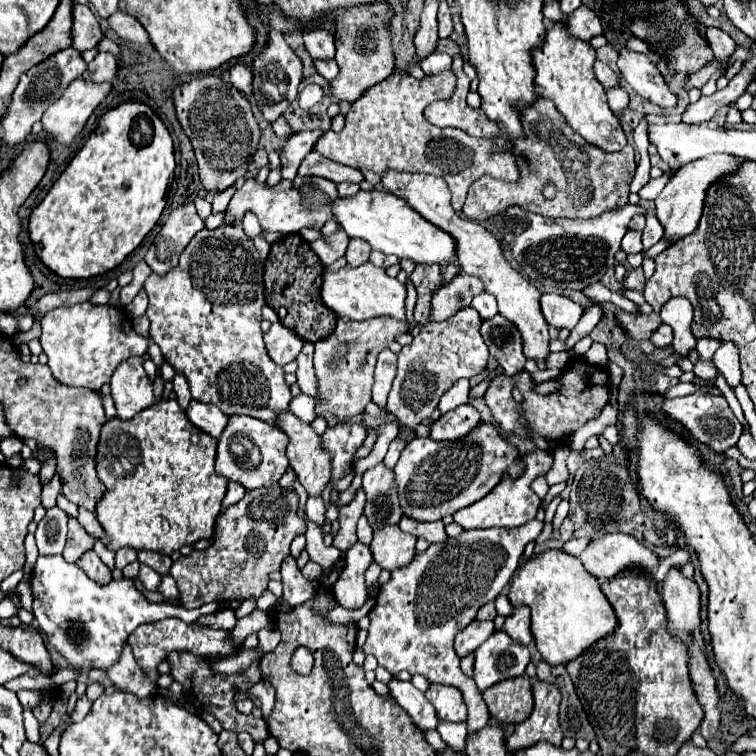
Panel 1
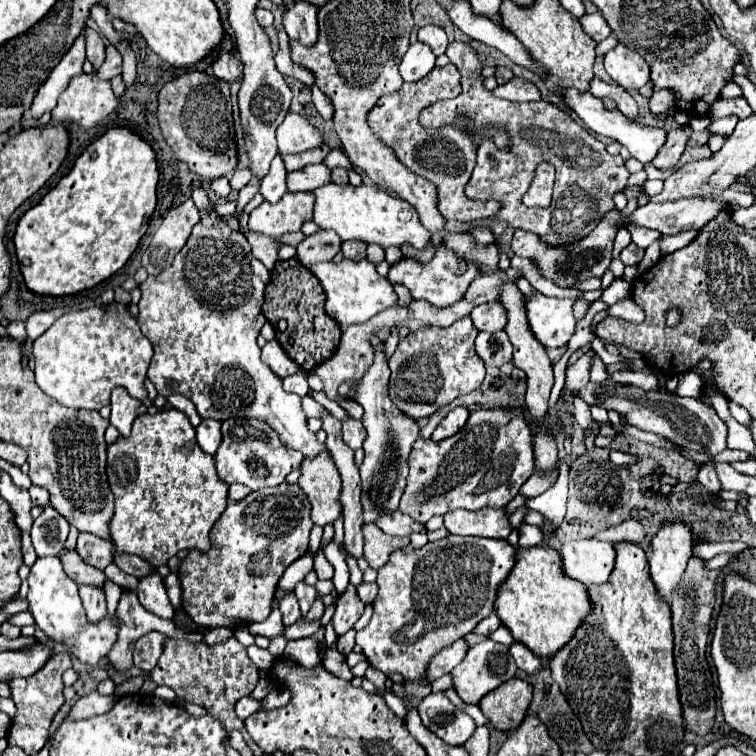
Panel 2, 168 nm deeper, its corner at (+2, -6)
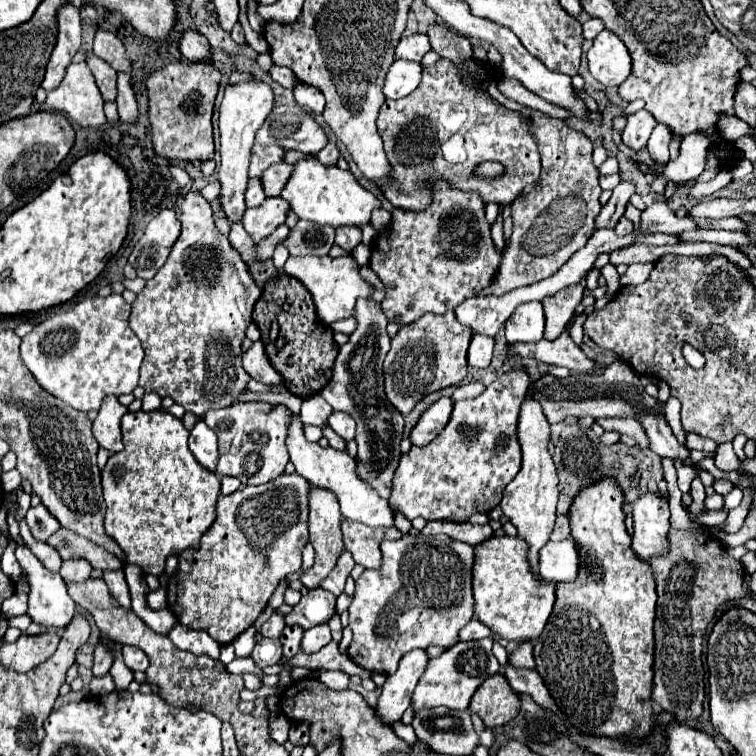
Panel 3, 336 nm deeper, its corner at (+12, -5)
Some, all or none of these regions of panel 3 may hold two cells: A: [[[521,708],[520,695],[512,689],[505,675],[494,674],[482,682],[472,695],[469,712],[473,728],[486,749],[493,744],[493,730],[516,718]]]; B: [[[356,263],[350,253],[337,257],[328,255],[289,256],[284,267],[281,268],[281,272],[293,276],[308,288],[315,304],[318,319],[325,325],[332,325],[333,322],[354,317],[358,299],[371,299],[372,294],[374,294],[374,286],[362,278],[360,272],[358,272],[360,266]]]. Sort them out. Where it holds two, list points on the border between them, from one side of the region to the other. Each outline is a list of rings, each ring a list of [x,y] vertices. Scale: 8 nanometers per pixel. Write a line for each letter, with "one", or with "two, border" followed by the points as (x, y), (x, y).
A: two, border (471, 714), (476, 714), (491, 729)
B: one

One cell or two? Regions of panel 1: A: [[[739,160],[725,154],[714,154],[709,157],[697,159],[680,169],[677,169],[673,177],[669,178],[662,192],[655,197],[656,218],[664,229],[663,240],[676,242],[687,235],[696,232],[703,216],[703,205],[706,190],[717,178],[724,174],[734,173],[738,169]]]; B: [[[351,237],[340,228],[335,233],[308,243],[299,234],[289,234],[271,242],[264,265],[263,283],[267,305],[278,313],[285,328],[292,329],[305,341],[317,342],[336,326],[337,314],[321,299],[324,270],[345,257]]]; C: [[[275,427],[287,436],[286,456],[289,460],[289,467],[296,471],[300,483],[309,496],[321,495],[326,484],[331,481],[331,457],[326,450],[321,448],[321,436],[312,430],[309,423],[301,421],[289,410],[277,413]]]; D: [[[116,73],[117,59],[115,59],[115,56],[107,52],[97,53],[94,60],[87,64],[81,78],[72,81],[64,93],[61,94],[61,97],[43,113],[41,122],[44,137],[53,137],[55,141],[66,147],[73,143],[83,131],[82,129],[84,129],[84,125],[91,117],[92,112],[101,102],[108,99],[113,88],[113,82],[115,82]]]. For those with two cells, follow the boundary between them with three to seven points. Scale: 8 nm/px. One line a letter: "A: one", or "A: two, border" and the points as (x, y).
A: one
B: two, border (310, 243), (309, 247), (325, 267)
C: one
D: two, border (80, 78), (92, 82), (105, 81), (112, 84)

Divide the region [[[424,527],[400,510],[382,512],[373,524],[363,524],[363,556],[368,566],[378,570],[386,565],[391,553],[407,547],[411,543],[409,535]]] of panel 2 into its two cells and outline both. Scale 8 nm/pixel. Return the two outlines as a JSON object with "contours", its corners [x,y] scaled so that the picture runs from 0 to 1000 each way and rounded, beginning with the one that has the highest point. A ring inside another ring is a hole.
{"contours":[[[[529,675],[505,677],[505,681],[501,681],[493,693],[505,700],[507,705],[522,710],[546,708],[548,704],[554,704],[562,697],[561,693],[546,689],[542,683]]],[[[480,693],[480,735],[491,753],[500,754],[511,747],[517,731],[544,718],[541,709],[522,710],[507,705],[496,693]]]]}

